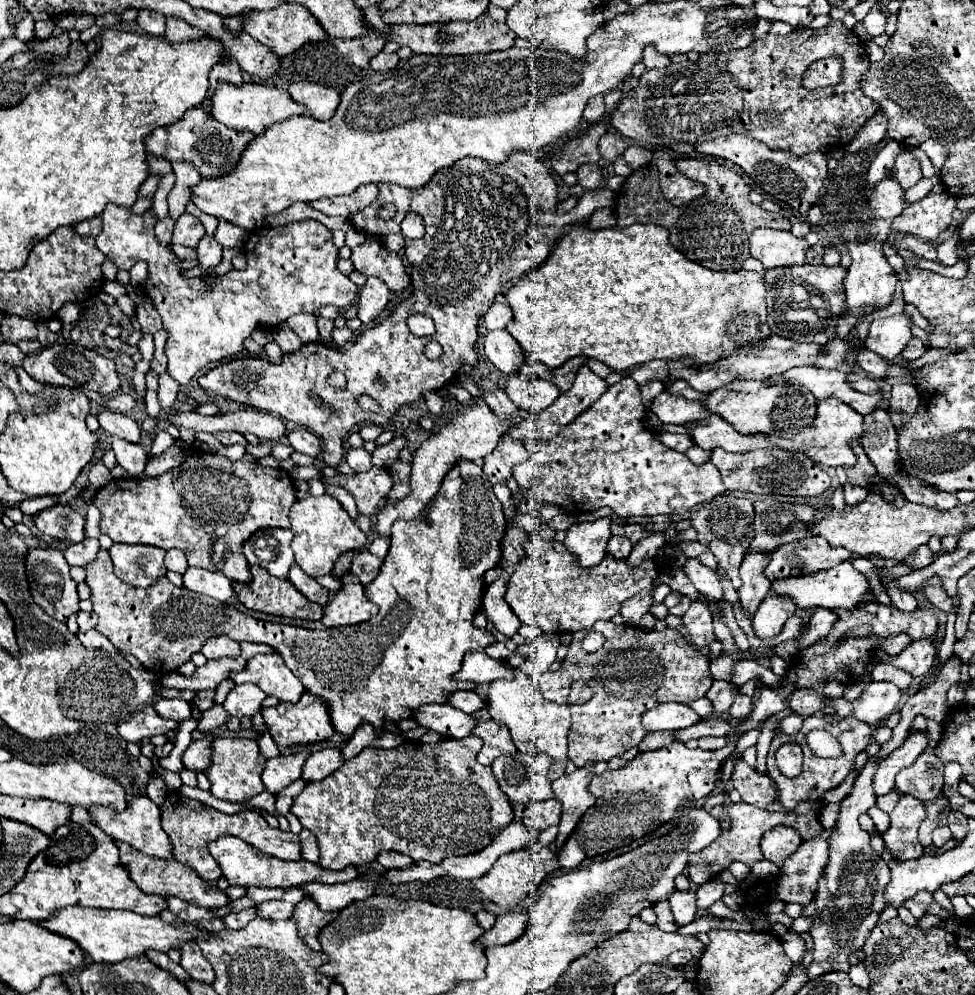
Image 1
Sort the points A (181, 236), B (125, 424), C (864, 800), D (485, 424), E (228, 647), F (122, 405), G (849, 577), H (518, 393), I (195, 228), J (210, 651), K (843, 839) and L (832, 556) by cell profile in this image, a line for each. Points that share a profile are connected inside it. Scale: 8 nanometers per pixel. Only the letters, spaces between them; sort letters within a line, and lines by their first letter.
A I
B
C K
D
E J
F
G
H
L

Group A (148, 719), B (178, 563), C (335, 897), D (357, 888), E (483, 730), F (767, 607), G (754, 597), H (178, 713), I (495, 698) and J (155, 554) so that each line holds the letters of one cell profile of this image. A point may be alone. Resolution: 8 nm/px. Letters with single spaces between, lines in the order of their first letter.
A
B
C D
E
F
G
H
I
J

